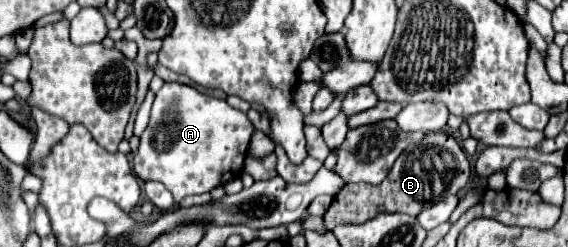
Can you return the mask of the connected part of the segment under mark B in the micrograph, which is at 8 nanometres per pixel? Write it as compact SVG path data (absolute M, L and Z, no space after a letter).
M430 132L418 144L410 144L392 166L388 178L374 186L366 182L358 184L344 184L340 194L332 200L324 216L324 224L328 231L332 231L338 224L364 224L372 220L380 212L402 212L416 216L424 206L430 202L446 196L458 194L470 180L470 162L460 146L460 142L446 132Z

